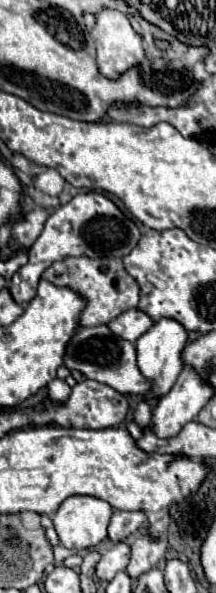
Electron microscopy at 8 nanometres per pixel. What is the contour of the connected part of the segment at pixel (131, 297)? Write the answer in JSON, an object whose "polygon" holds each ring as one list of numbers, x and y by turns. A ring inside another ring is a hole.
{"polygon":[[86,255,66,257,50,265,42,273,42,279,50,281,56,287,68,287,86,301,86,307,82,309,78,317,80,327,106,325,110,319,118,317,122,311,134,309,138,305,138,295,140,295,138,285,134,283,134,279,130,279,130,275,124,269,122,259,118,257,98,257,98,259,90,259]]}

